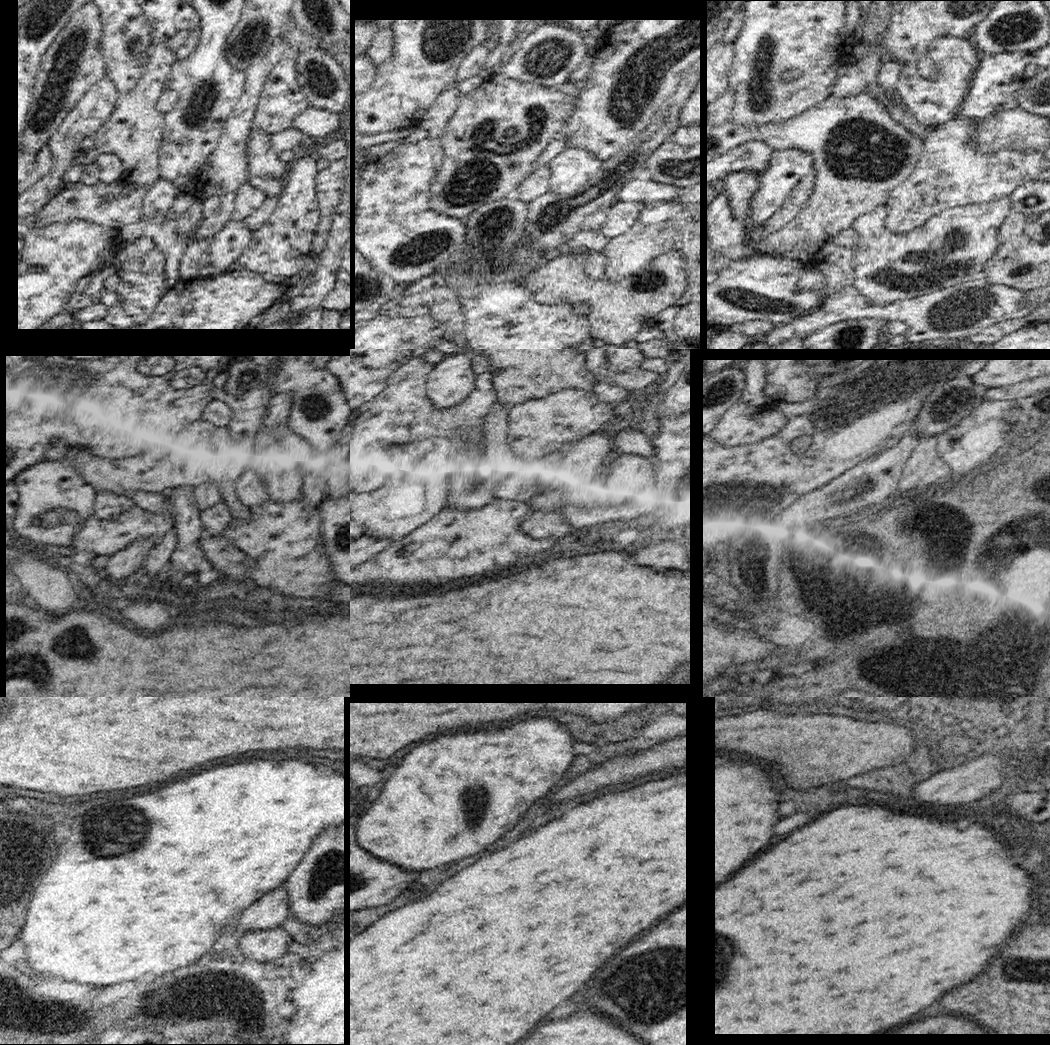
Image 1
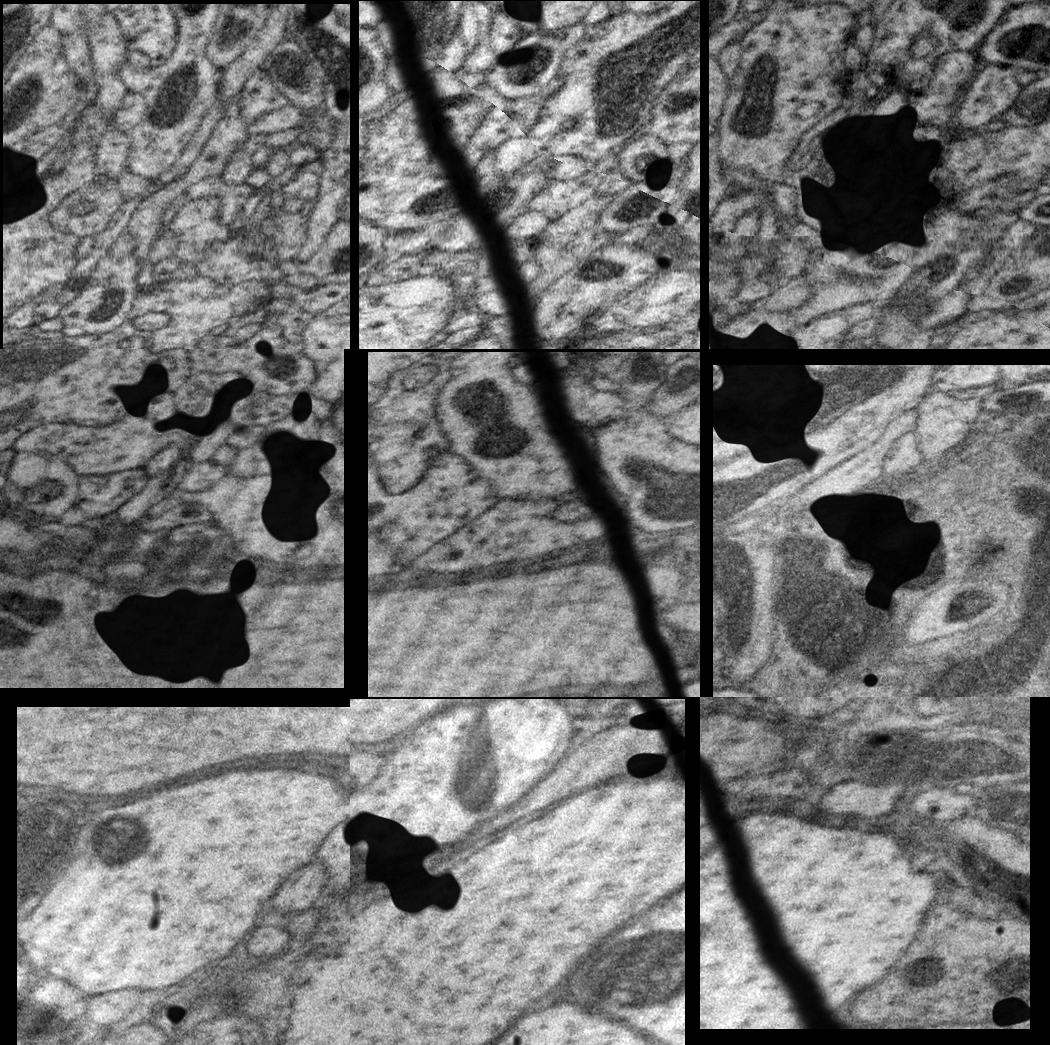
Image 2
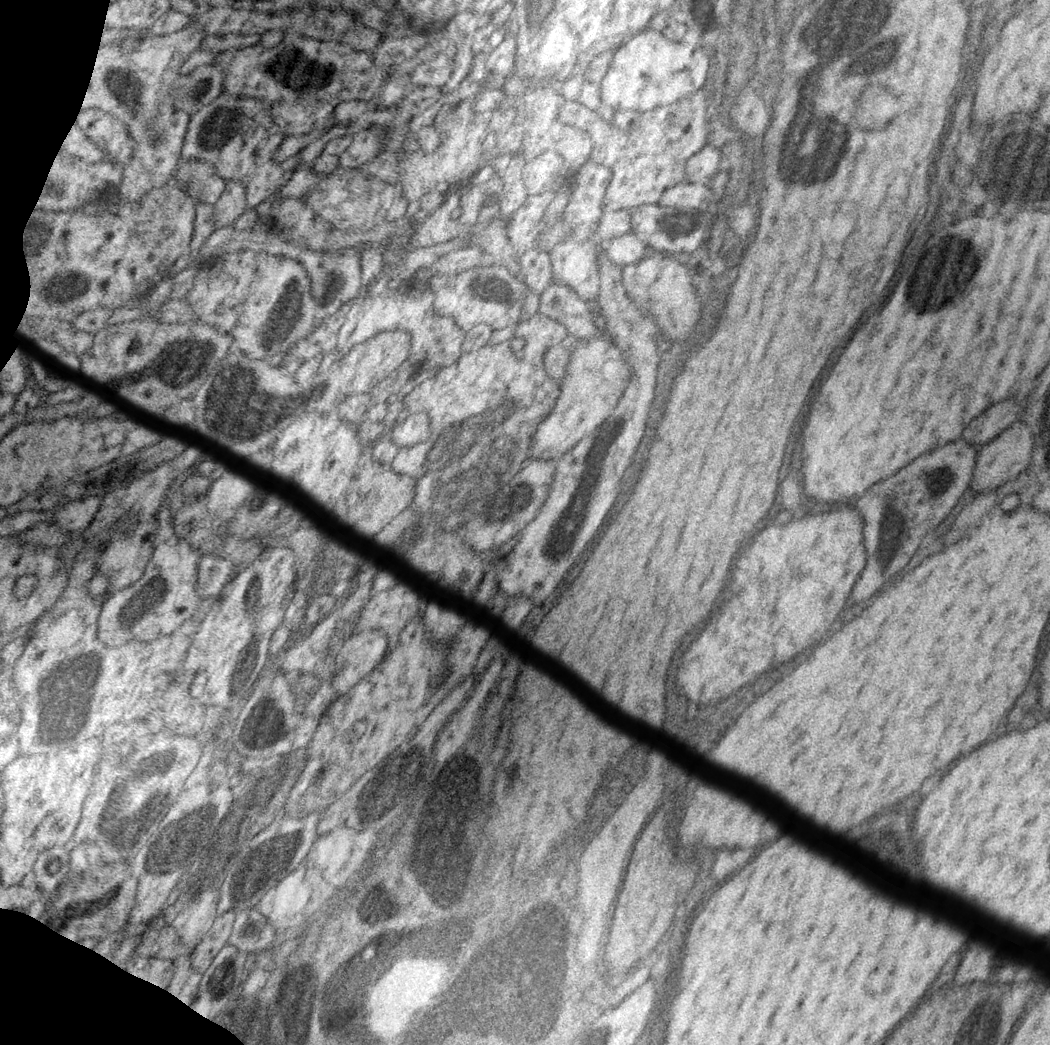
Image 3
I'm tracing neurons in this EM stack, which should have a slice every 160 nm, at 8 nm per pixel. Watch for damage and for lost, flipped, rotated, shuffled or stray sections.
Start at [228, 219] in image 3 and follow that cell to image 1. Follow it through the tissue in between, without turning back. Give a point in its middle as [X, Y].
[312, 122]

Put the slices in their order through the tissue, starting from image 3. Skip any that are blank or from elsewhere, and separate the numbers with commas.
3, 1, 2

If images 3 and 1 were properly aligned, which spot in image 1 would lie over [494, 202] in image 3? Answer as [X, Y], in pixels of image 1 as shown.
[237, 396]

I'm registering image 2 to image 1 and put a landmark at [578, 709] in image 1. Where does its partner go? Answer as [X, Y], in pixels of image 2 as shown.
[621, 689]

